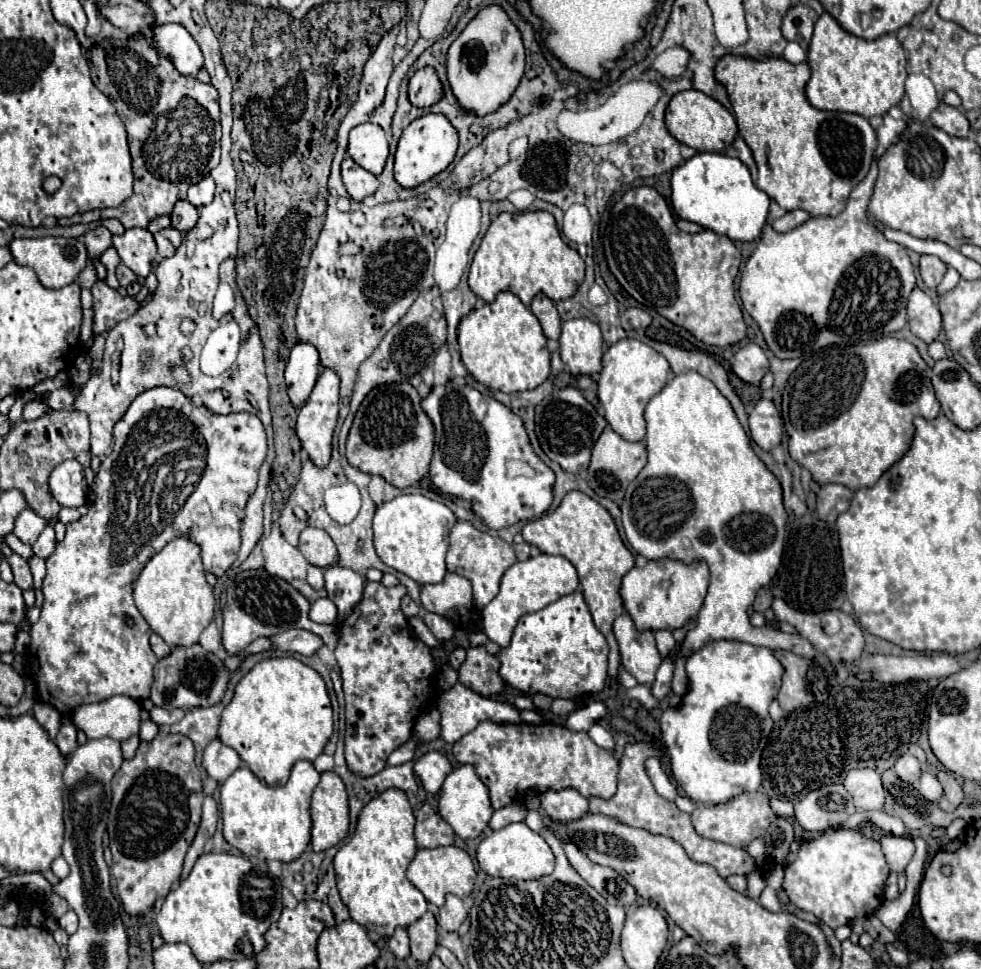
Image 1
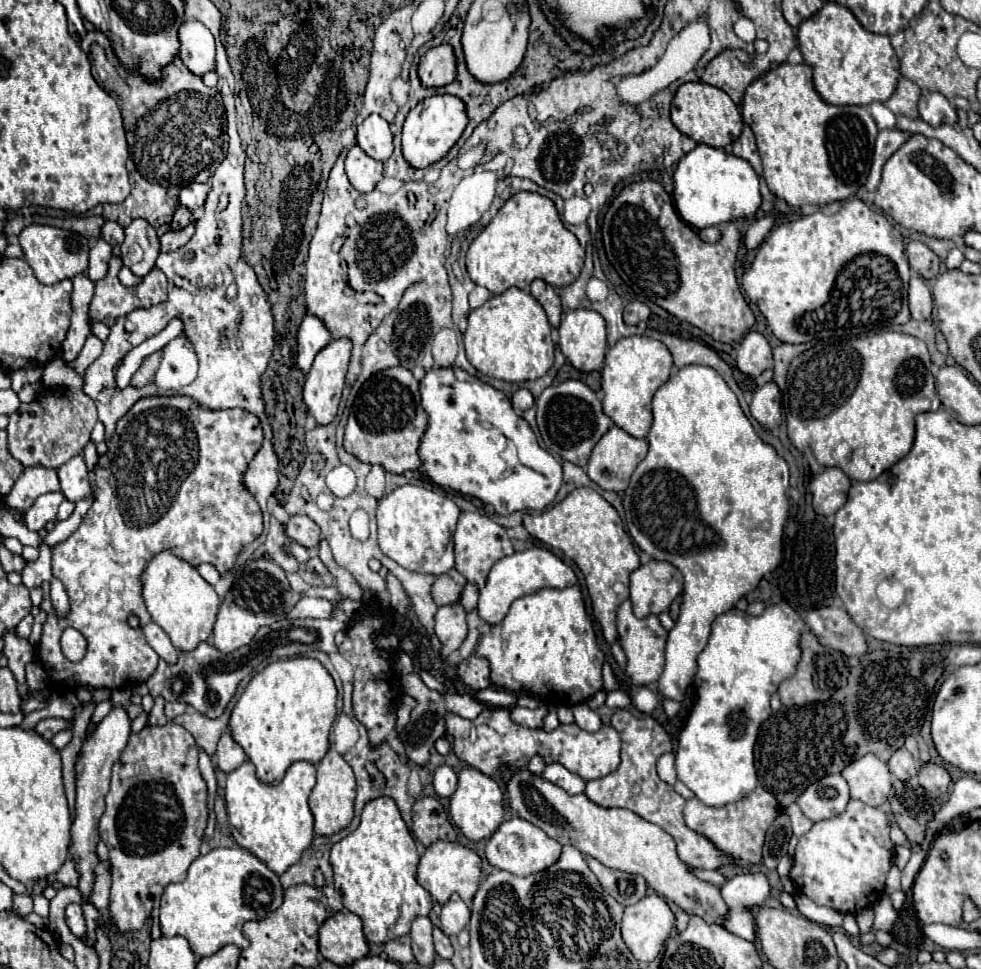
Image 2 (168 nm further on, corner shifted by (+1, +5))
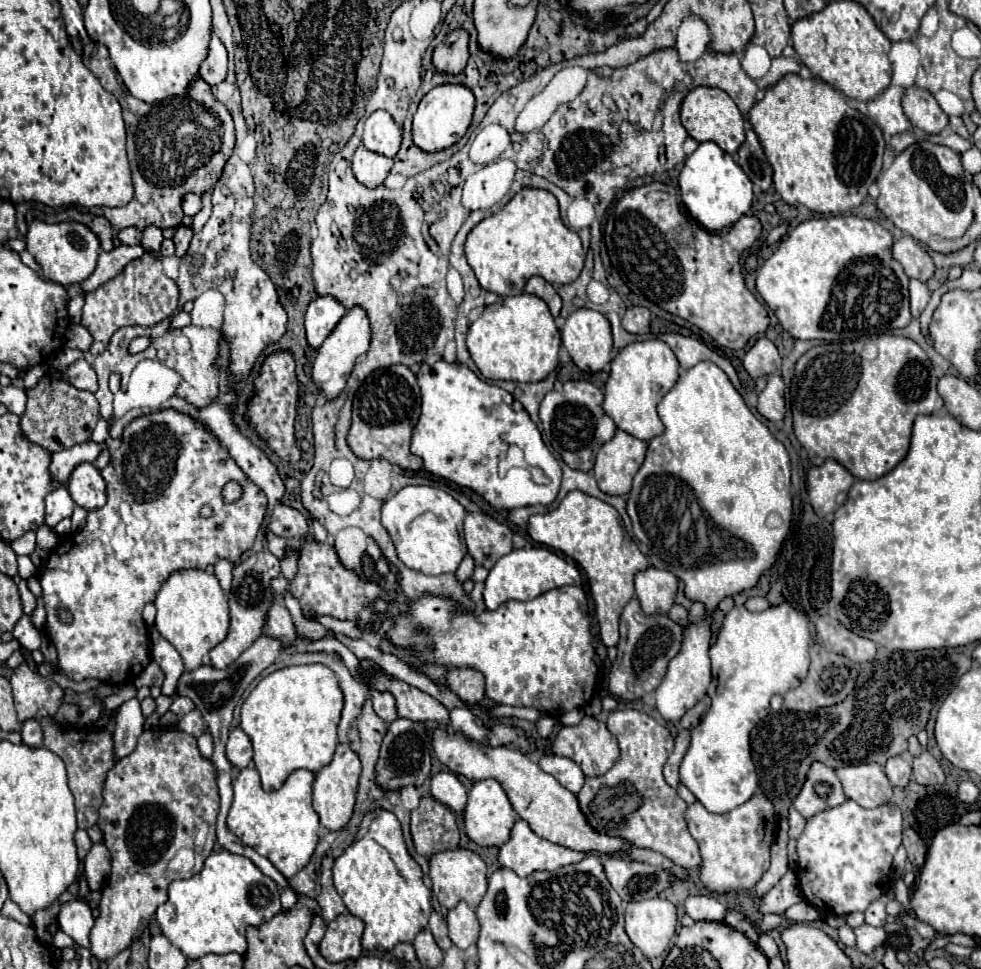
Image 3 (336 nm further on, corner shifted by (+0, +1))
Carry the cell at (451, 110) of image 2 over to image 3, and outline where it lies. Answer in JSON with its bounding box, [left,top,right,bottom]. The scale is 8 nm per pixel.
[412,84,474,152]

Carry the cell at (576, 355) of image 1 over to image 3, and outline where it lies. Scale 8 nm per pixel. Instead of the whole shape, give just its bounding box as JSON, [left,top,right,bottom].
[562,308,612,372]

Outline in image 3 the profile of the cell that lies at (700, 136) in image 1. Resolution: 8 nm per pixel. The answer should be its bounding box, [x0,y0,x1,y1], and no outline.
[680,86,744,154]

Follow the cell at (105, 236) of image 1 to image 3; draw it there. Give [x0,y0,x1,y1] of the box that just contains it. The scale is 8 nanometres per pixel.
[116,228,142,246]

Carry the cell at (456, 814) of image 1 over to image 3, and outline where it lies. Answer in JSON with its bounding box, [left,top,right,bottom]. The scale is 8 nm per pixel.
[464,778,514,846]

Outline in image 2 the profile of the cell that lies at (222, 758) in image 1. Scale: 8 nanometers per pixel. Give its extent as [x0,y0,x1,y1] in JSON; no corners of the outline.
[217,732,245,774]

